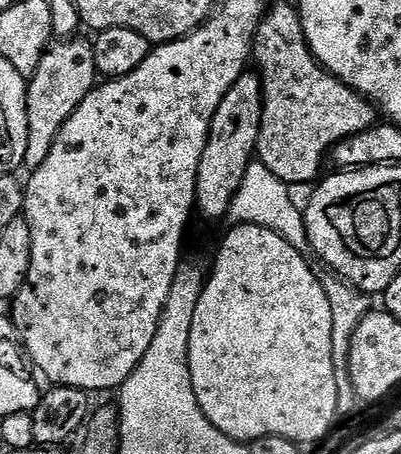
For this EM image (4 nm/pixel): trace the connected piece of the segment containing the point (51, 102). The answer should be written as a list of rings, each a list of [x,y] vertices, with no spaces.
[[[83,36],[56,41],[48,46],[41,56],[41,64],[37,64],[37,72],[33,72],[27,84],[27,127],[29,140],[25,148],[24,167],[28,171],[41,168],[45,164],[45,156],[49,156],[51,146],[57,140],[65,120],[77,112],[81,100],[89,96],[89,92],[97,85],[93,45]]]

